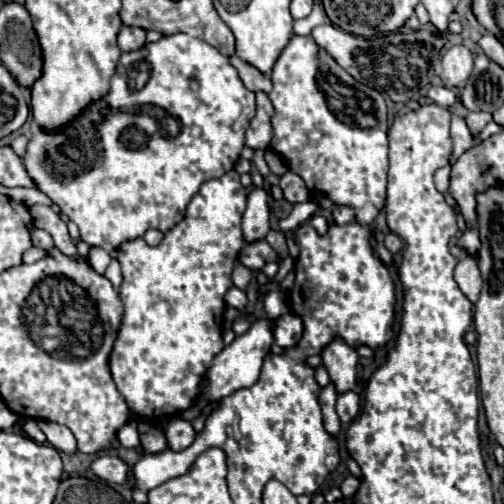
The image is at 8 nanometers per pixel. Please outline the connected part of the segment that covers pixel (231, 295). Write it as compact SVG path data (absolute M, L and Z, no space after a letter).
M231 287L224 296L225 303L228 307L234 307L239 310L242 315L245 315L245 307L247 305L248 299L244 291L238 289L237 287Z

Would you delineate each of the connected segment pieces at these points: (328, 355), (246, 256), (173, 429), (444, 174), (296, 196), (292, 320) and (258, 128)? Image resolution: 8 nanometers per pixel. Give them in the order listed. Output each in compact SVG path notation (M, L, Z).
M334 337L320 353L324 367L330 373L332 383L336 385L338 393L350 391L356 383L356 363L358 353L354 347L350 347L344 339Z
M264 239L246 243L246 245L242 247L242 251L240 251L240 263L246 265L248 269L258 271L258 269L262 269L268 261L278 261L278 257L276 257L274 249L272 249Z
M174 417L166 425L166 439L168 439L170 449L174 449L174 451L186 449L194 441L194 437L196 437L196 431L194 431L192 423L182 417Z
M446 165L446 167L442 167L434 173L434 183L436 183L436 189L442 191L442 193L448 189L448 185L450 185L450 165Z
M286 171L280 177L279 186L284 191L286 201L290 201L290 203L302 203L302 201L308 201L312 197L312 193L302 183L302 179L298 175L294 175L292 171Z
M294 313L282 315L274 321L274 339L282 349L292 349L302 339L302 319Z
M262 91L256 93L256 105L258 105L258 113L250 121L250 127L246 131L246 145L252 149L268 149L272 139L270 117L274 113L274 107L272 103L268 103L268 95Z

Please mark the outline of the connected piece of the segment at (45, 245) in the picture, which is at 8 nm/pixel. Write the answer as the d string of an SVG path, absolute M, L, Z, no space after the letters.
M35 227L31 230L31 242L33 246L46 250L54 247L54 242L50 234Z

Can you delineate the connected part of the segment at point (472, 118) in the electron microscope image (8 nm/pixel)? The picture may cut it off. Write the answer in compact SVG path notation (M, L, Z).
M488 111L470 113L470 115L466 117L466 123L468 123L468 127L470 127L470 131L472 131L474 135L478 135L478 133L484 129L484 125L490 123L490 121L492 121L492 113L488 113Z

